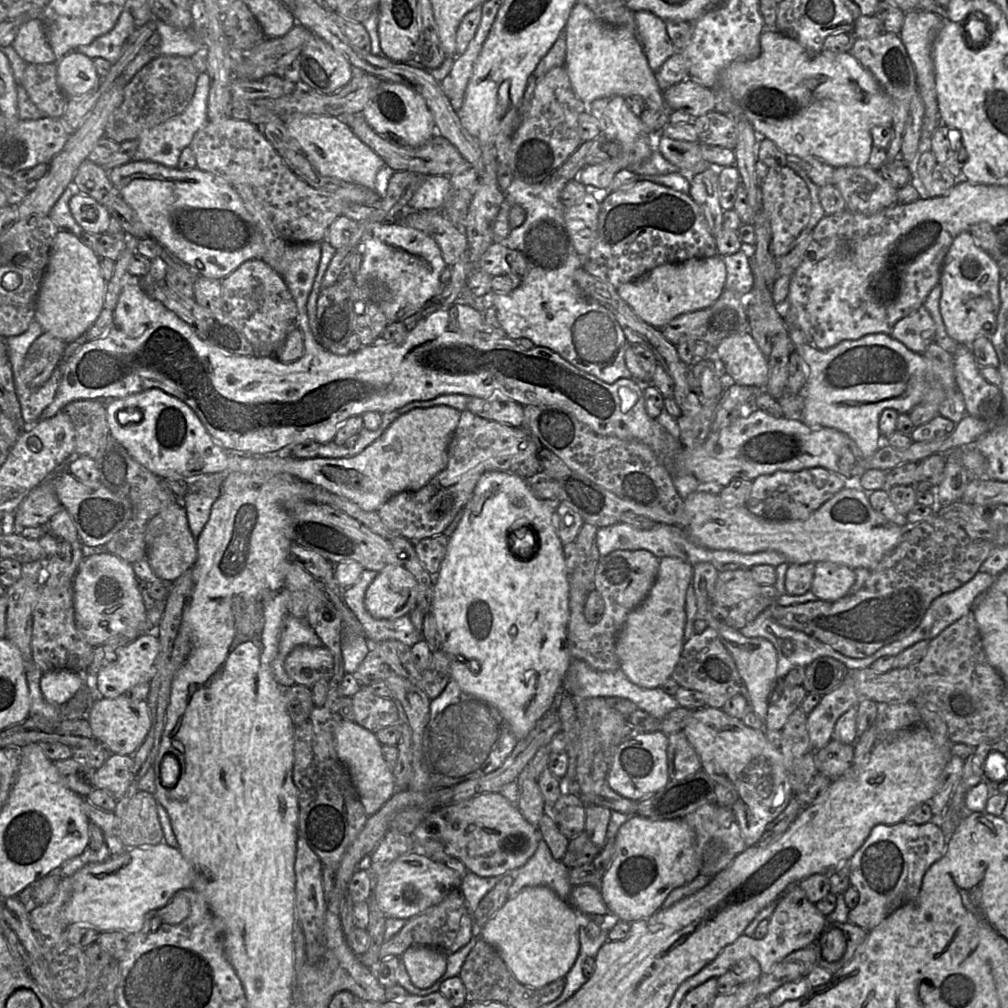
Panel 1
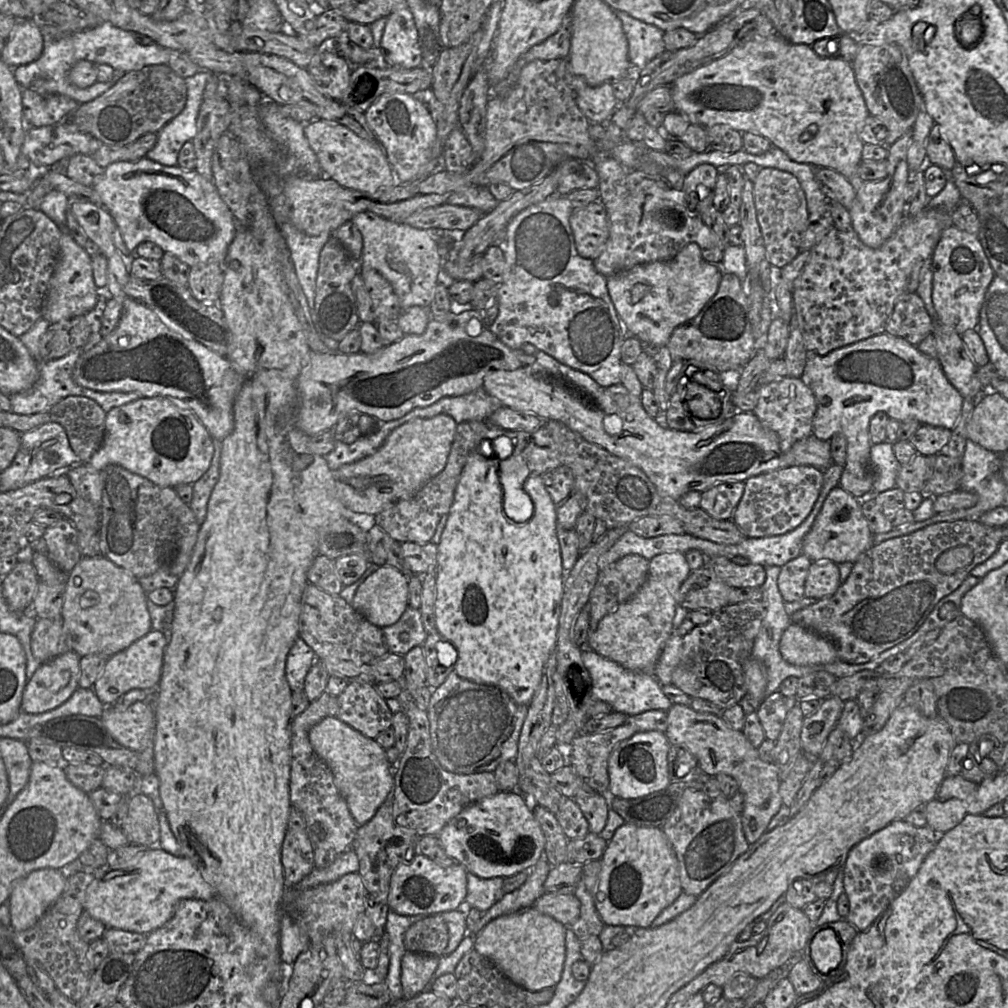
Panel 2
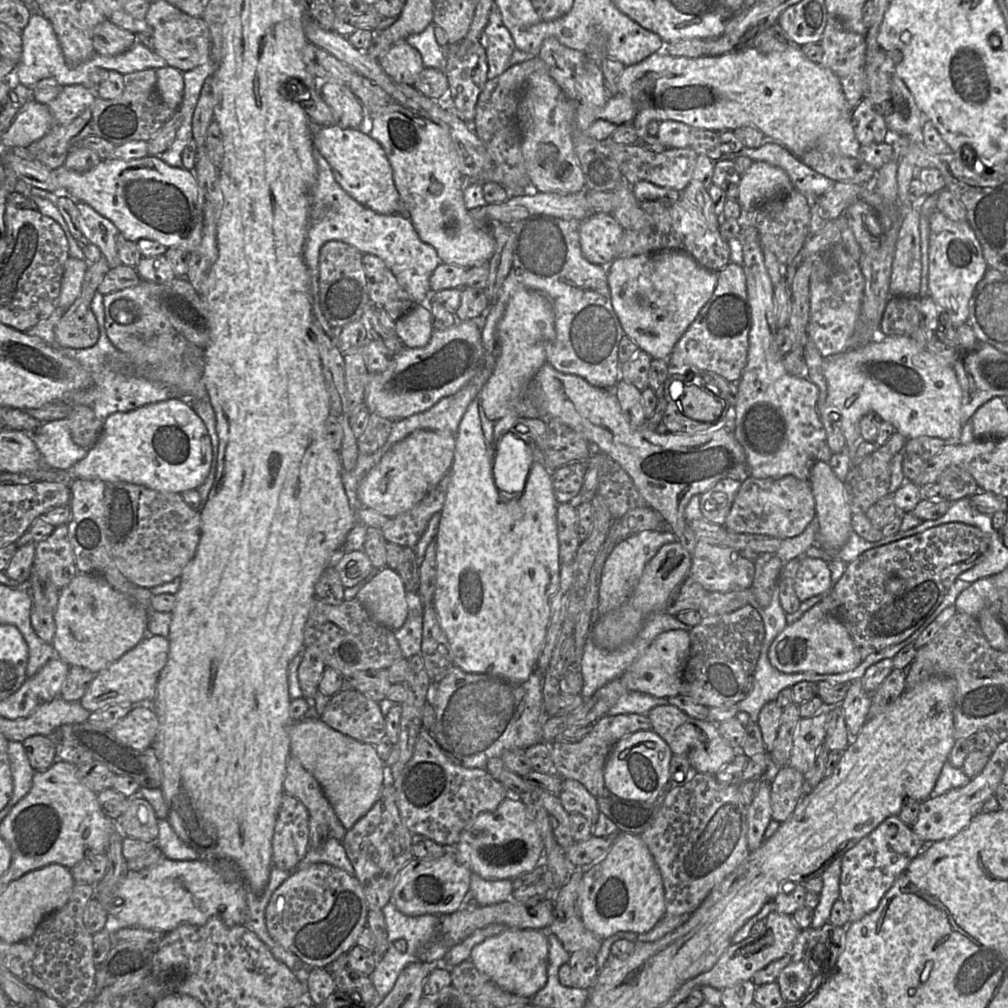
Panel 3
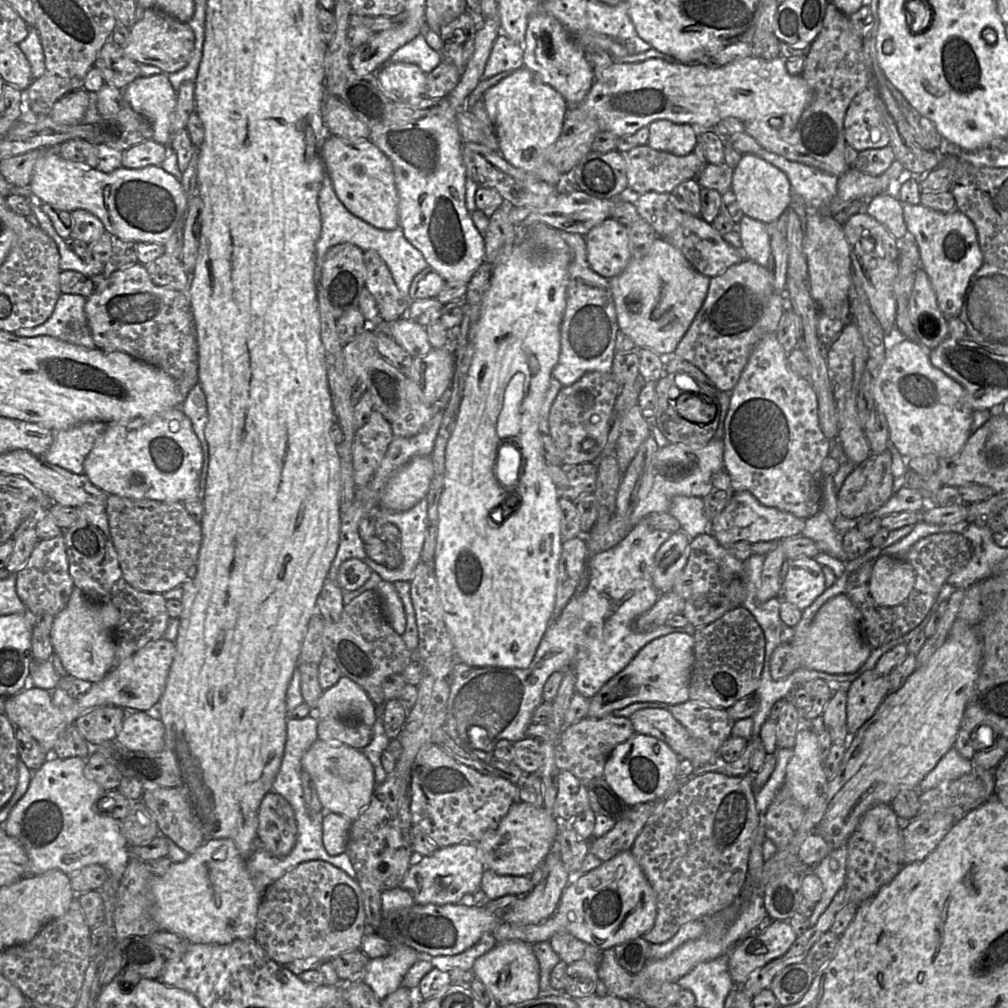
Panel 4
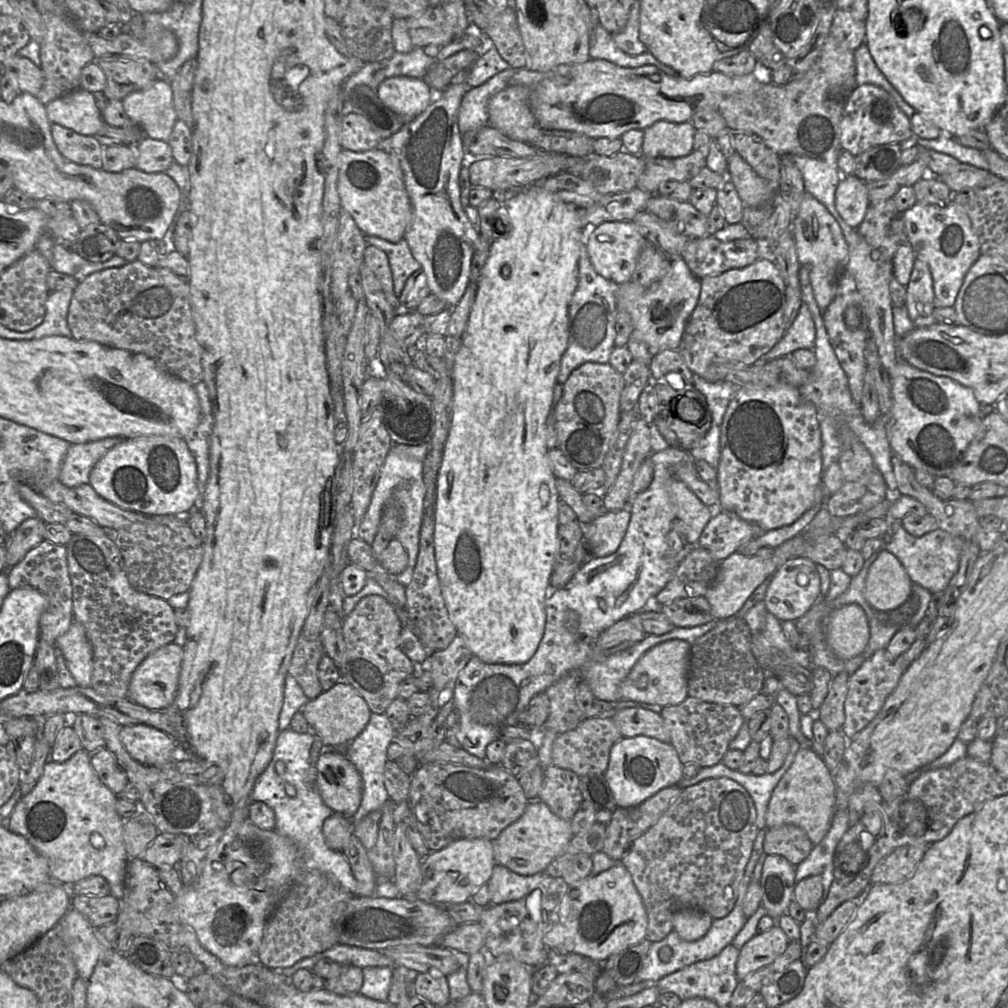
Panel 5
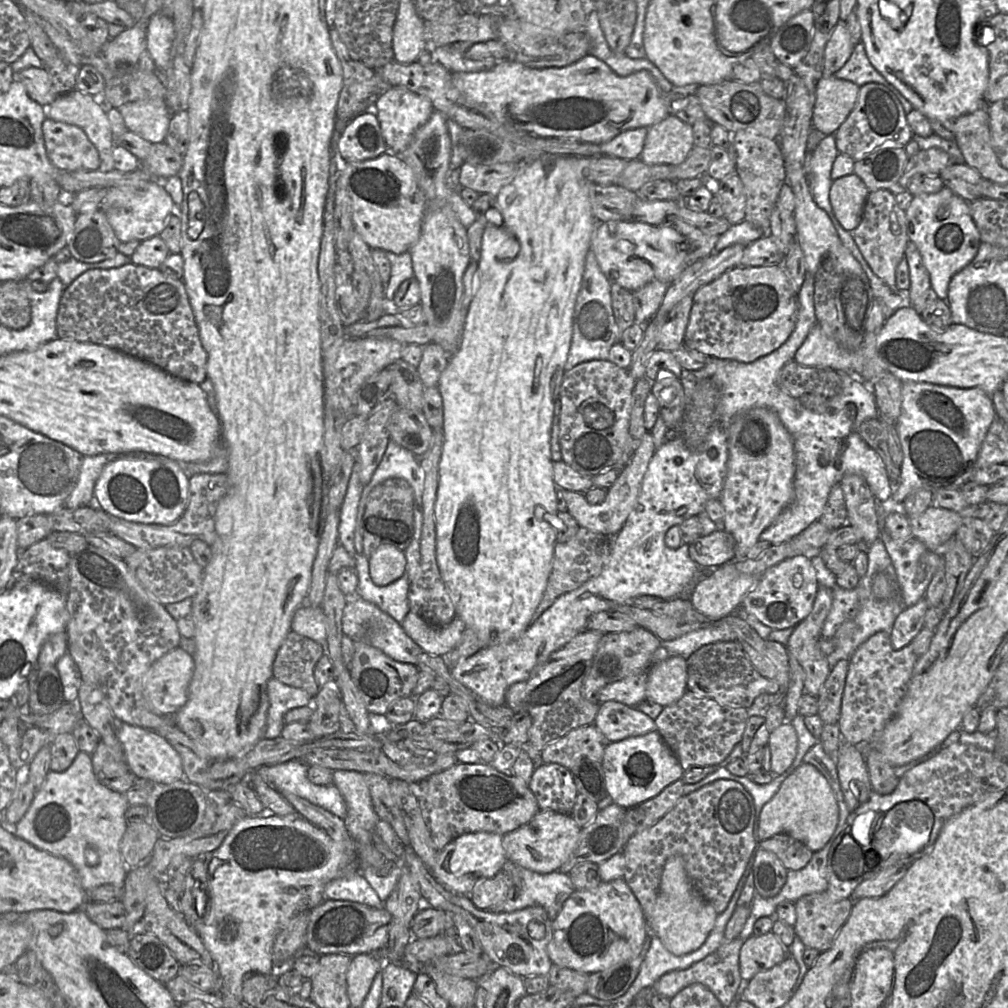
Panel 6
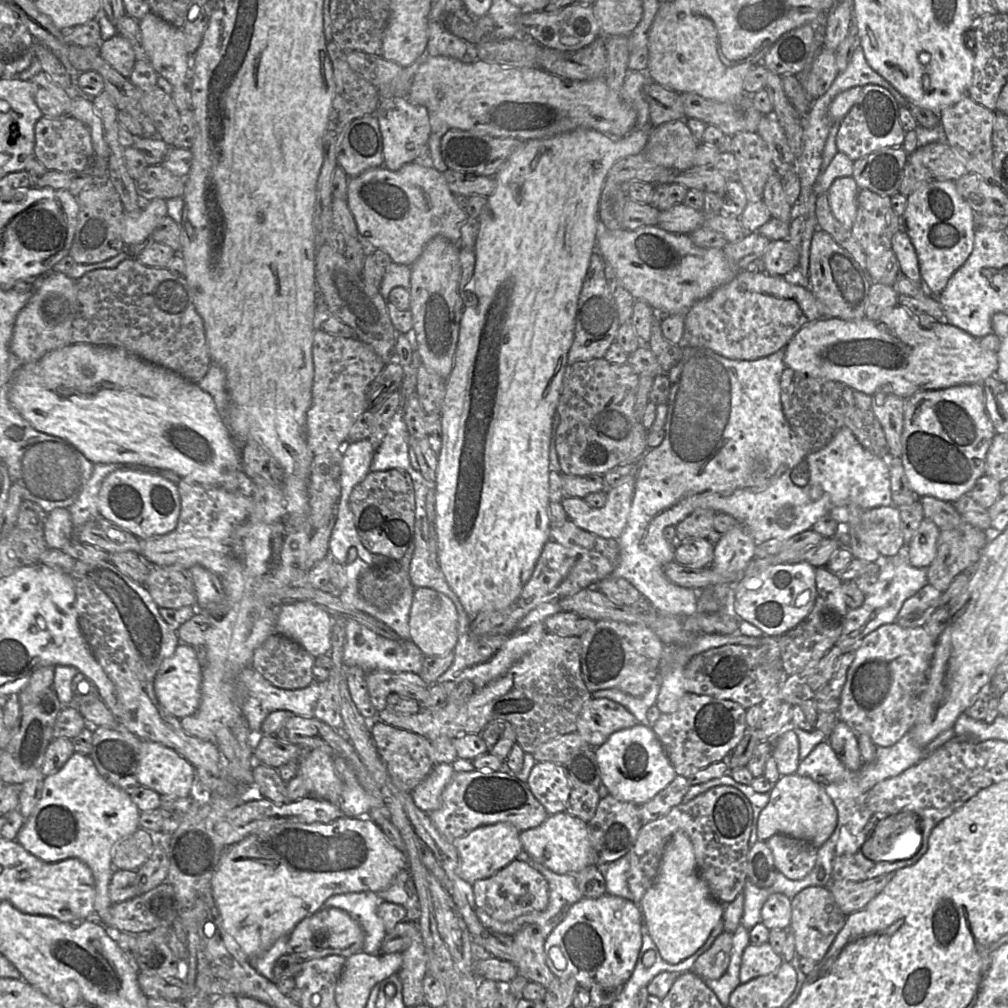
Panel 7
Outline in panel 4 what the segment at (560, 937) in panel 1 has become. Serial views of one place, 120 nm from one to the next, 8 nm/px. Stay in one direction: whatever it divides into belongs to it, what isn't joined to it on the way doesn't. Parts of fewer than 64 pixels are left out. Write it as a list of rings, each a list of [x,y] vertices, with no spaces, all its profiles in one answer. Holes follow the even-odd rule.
[[[508,941],[496,944],[477,958],[471,972],[482,981],[493,997],[494,1007],[505,1007],[535,999],[539,995],[540,967],[531,944]]]

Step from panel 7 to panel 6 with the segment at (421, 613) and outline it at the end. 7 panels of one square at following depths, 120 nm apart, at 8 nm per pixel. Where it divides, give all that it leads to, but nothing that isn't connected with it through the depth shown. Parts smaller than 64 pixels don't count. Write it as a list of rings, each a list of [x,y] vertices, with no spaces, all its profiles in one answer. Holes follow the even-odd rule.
[[[412,610],[403,622],[406,633],[426,653],[438,656],[444,656],[457,645],[465,627],[458,616],[445,626],[434,626]]]

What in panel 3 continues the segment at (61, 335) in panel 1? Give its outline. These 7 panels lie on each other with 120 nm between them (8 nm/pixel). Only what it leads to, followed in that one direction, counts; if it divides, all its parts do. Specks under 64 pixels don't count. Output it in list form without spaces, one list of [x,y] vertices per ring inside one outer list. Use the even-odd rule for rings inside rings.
[[[69,257],[64,266],[61,280],[58,307],[65,310],[74,304],[78,298],[89,263],[84,259]]]

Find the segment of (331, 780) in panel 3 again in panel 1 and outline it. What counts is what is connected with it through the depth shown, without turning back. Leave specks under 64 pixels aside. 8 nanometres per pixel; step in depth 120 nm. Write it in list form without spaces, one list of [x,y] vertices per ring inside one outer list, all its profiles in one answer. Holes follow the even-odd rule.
[[[343,719],[334,732],[336,753],[346,766],[367,816],[375,814],[395,793],[392,768],[382,753],[376,734],[354,721]]]

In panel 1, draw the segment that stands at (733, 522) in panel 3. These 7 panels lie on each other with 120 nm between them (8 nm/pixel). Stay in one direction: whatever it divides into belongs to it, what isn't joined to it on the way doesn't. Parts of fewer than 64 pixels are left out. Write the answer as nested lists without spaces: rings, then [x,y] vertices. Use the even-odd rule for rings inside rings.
[[[821,467],[796,472],[777,471],[752,481],[751,493],[745,506],[751,513],[768,520],[806,520],[845,485],[845,478]]]

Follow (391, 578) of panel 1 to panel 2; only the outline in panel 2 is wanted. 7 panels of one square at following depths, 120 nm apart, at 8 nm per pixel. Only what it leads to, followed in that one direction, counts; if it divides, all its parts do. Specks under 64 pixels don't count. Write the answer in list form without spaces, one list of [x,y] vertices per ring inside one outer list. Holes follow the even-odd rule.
[[[381,566],[357,589],[352,606],[380,628],[395,624],[409,606],[408,576],[393,566]]]

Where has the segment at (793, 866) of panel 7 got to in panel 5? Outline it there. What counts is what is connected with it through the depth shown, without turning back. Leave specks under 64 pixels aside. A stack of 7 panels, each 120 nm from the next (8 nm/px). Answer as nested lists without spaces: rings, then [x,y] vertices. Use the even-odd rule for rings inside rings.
[[[783,824],[766,829],[764,852],[768,855],[781,855],[797,866],[808,857],[812,849],[810,838],[798,826]]]

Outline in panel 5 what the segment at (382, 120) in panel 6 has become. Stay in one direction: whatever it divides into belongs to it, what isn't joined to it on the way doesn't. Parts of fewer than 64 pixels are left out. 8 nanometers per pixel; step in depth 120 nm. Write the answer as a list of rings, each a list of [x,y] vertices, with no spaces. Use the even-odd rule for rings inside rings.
[[[394,76],[385,79],[377,88],[382,103],[410,121],[431,104],[431,89],[422,78]]]

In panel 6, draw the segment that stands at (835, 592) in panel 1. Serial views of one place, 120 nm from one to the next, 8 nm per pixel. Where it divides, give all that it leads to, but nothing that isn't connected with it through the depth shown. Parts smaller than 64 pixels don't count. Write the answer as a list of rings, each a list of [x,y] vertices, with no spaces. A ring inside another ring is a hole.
[[[798,555],[787,558],[784,561],[768,568],[759,576],[756,585],[746,594],[742,600],[740,609],[745,614],[751,614],[755,616],[757,620],[772,630],[795,627],[811,612],[818,587],[819,583],[816,578],[816,570],[813,567],[809,557],[805,555]]]

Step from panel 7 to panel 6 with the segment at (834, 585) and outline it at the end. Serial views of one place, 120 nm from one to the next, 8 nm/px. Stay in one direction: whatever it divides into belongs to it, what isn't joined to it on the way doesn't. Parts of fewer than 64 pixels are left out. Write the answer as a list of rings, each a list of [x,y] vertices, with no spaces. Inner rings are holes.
[[[819,585],[811,612],[794,627],[788,642],[785,645],[788,651],[788,661],[789,654],[793,655],[805,673],[804,693],[811,694],[815,697],[819,694],[821,687],[831,671],[827,656],[820,649],[821,631],[831,605],[832,589]]]

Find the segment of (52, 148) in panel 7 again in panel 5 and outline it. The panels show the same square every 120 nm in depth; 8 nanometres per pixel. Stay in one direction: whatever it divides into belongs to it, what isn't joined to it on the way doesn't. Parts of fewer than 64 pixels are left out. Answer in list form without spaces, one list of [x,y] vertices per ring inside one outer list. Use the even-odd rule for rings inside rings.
[[[51,123],[51,133],[60,154],[67,160],[94,169],[103,167],[103,146],[94,137]]]

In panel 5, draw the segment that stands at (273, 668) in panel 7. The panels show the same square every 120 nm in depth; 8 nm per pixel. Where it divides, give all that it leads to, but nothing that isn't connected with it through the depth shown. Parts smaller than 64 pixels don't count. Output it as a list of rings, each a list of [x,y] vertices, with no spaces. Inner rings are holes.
[[[301,634],[293,652],[288,674],[298,681],[310,700],[324,691],[318,676],[318,665],[324,655],[327,654],[321,638],[308,639]]]

